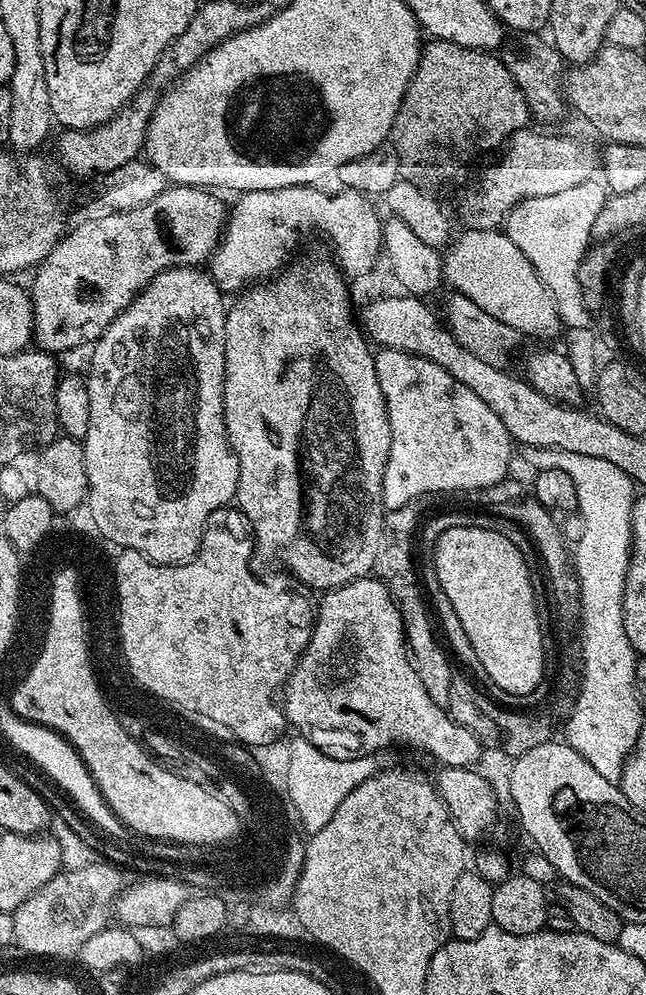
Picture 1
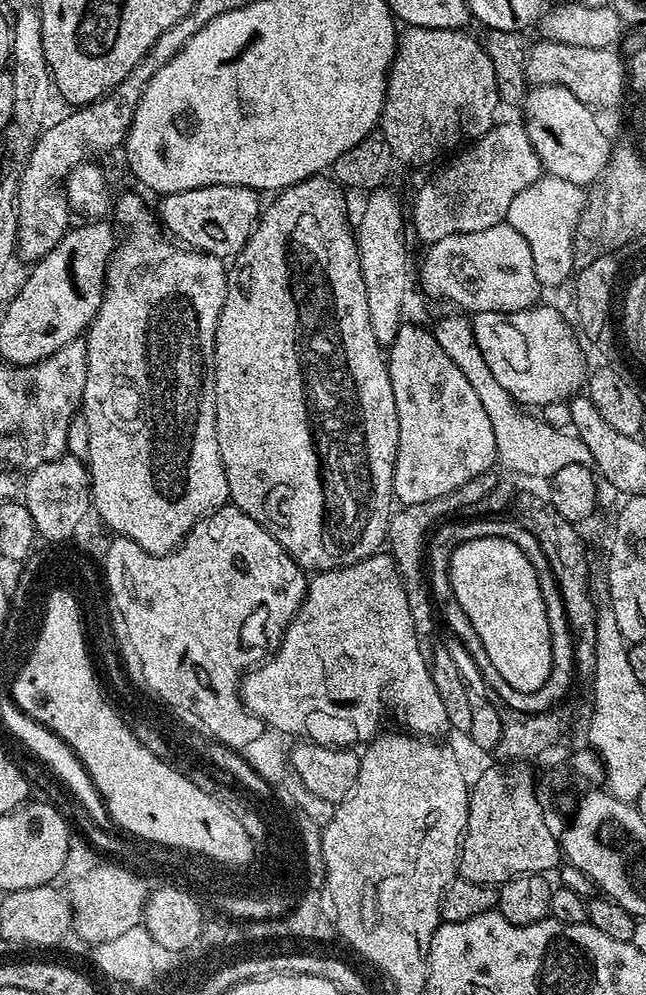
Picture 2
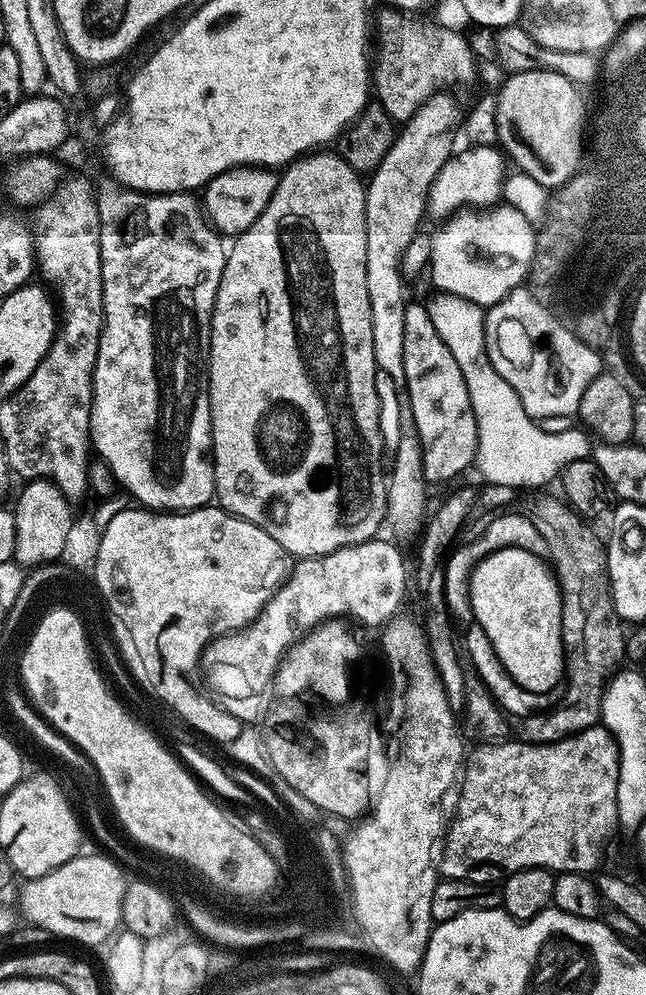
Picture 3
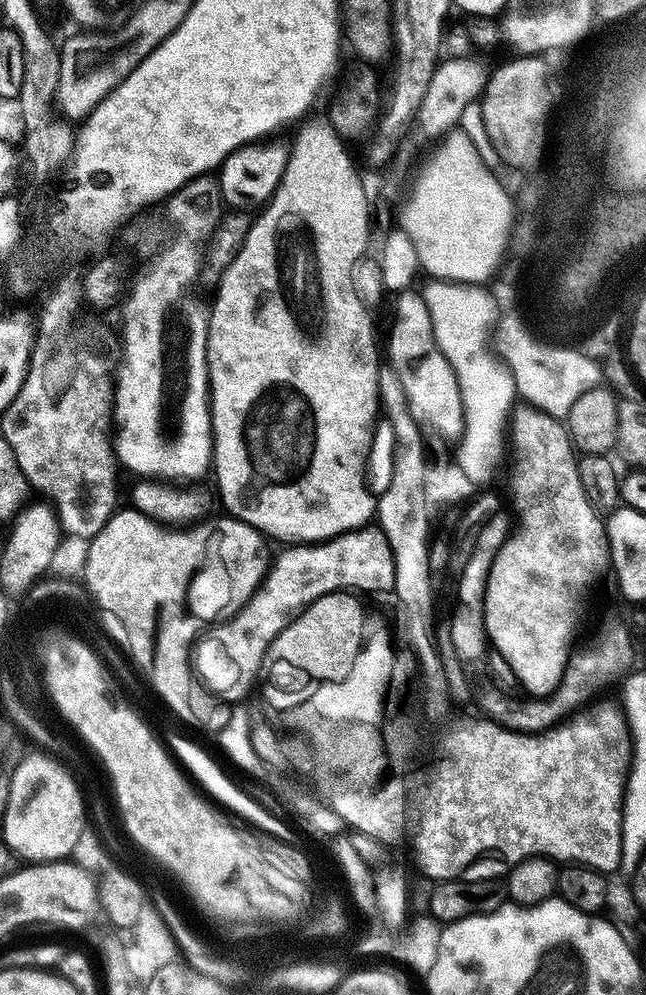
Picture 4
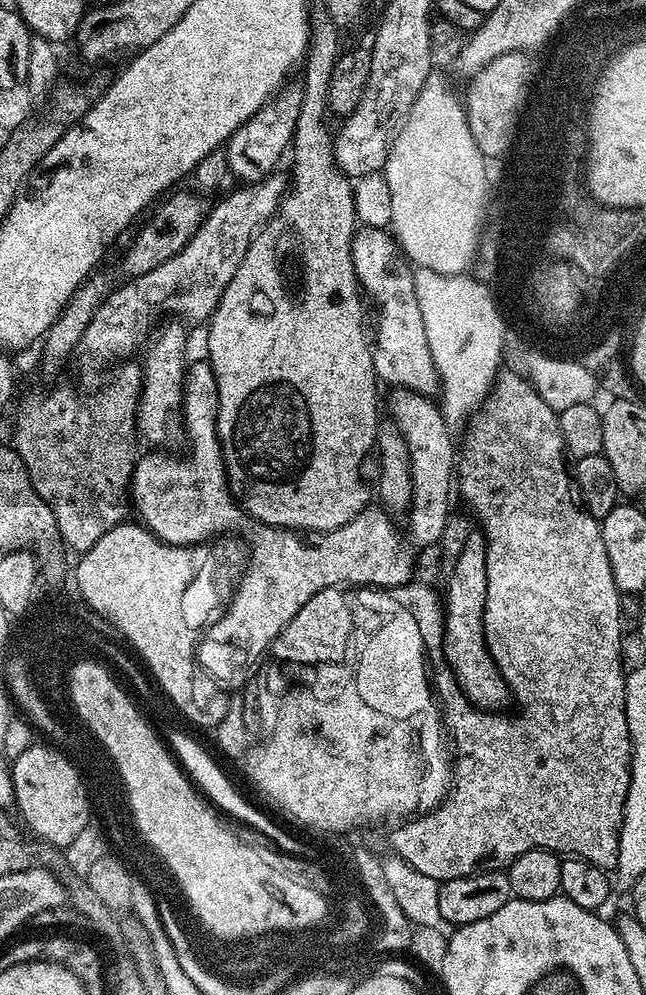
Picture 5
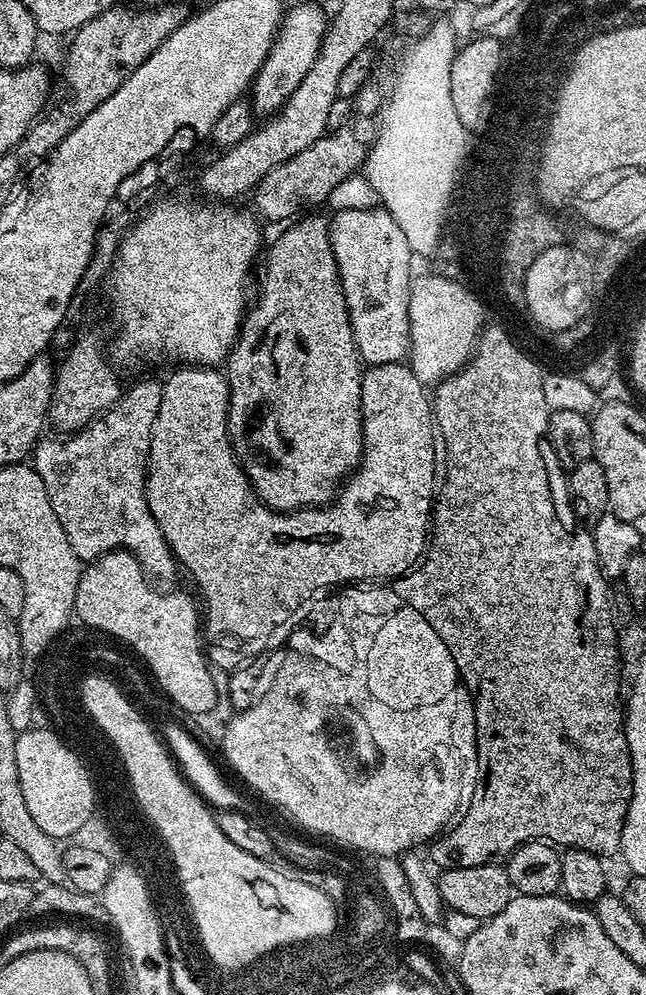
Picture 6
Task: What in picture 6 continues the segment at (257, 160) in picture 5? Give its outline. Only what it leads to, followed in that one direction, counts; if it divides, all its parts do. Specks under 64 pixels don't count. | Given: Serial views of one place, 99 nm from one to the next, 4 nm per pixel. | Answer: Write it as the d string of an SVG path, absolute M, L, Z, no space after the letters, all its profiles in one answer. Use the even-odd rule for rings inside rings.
M296 4L289 12L287 9L283 13L272 49L268 51L268 57L264 59L250 90L252 111L257 117L271 116L288 101L294 90L298 90L298 84L302 82L302 78L306 78L306 74L310 74L310 66L314 66L318 58L329 23L329 17L324 17L323 10L316 4Z

